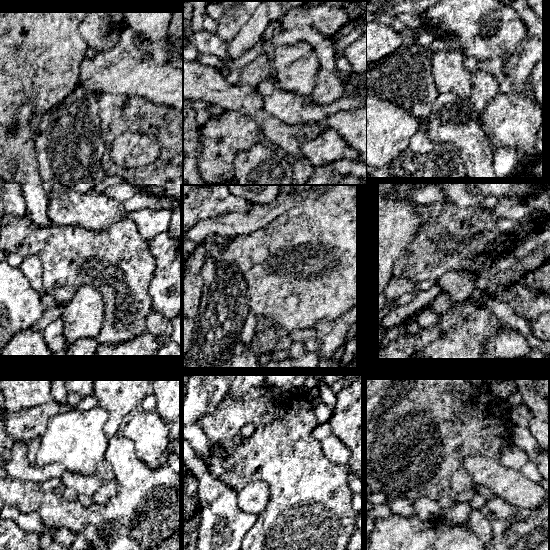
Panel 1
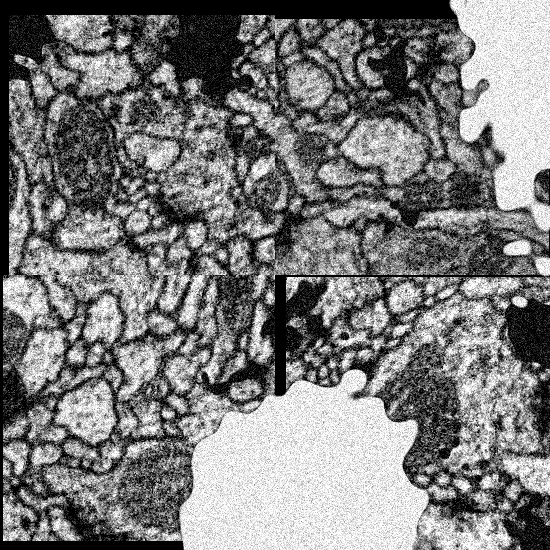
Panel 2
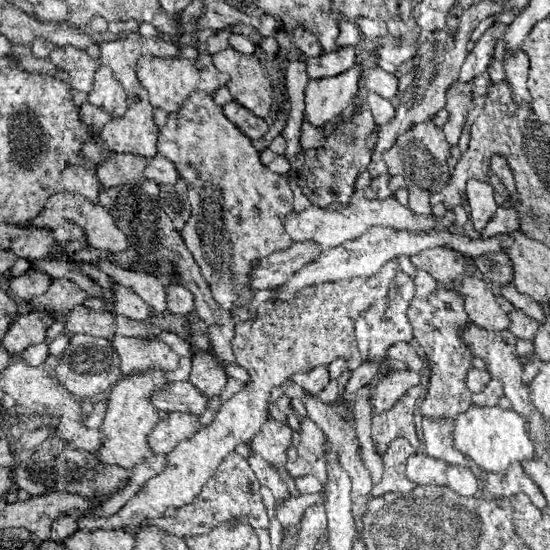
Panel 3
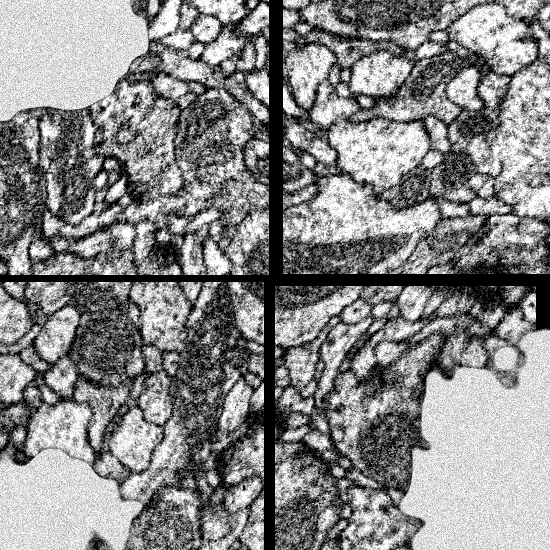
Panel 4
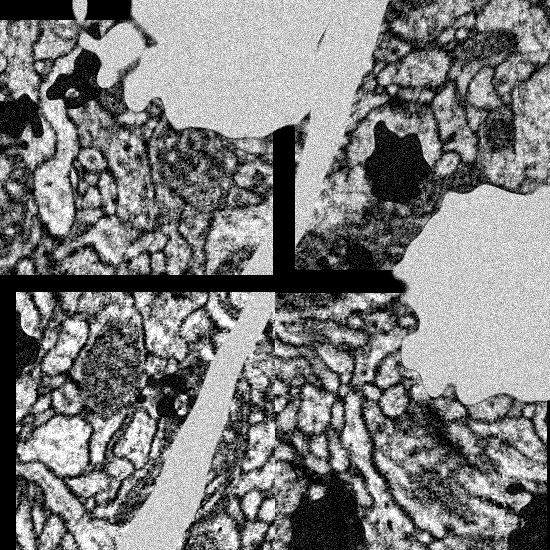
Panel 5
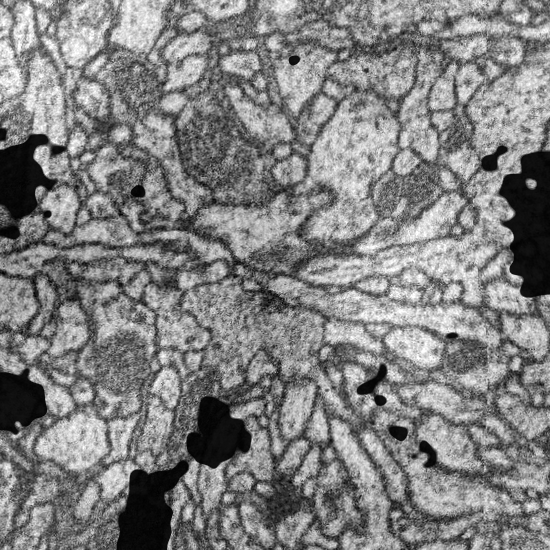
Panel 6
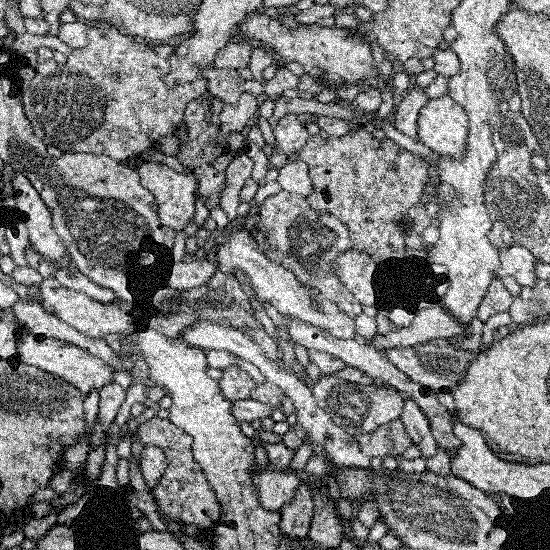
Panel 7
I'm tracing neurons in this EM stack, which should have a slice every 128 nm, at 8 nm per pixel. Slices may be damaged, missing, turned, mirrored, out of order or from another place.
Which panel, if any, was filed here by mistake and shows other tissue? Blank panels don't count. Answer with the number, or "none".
7

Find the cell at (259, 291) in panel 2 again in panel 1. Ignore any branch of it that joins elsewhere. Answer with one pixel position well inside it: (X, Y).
(224, 305)

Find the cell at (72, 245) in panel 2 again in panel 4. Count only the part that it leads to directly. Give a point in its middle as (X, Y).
(100, 241)

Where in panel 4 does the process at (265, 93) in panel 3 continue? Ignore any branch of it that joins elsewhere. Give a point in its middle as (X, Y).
(304, 68)

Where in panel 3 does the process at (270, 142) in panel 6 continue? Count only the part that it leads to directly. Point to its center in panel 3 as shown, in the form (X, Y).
(326, 98)

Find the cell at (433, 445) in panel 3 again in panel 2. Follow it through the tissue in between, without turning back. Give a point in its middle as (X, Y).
(140, 361)

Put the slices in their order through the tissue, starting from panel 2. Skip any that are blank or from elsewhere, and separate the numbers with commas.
2, 1, 4, 5, 6, 3

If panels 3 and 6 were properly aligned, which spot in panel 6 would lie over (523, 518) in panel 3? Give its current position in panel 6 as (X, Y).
(41, 530)

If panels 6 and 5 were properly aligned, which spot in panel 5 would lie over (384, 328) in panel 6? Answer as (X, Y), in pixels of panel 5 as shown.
(395, 368)

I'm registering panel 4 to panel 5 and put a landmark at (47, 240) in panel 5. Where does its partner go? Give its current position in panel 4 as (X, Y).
(57, 236)

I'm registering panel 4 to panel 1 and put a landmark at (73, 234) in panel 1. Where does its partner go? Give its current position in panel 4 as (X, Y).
(70, 253)

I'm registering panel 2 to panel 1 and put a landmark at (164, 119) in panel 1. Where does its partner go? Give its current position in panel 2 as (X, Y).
(182, 124)

